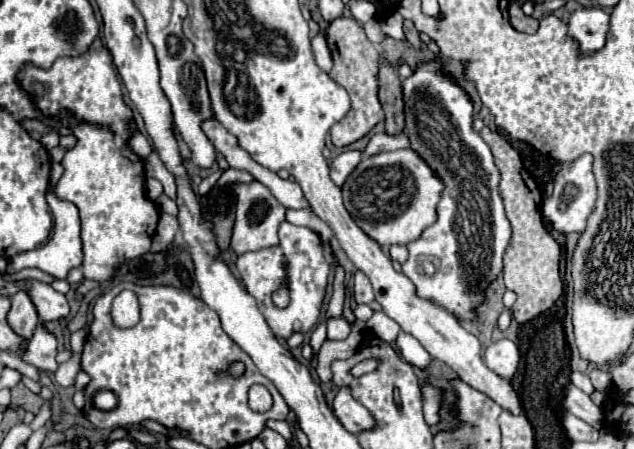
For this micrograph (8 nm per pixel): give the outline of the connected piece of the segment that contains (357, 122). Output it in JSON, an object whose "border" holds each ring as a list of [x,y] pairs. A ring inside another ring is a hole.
{"border":[[[335,18],[329,24],[327,44],[329,44],[329,50],[333,54],[333,62],[335,62],[329,76],[349,92],[351,102],[353,102],[353,110],[331,128],[333,144],[337,148],[345,148],[345,146],[361,140],[363,136],[367,136],[377,122],[385,120],[385,114],[383,114],[381,104],[377,100],[377,70],[379,70],[379,62],[383,56],[381,56],[379,48],[373,46],[365,38],[361,24],[355,22],[353,18]]]}

